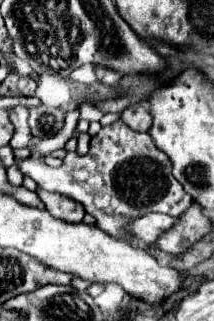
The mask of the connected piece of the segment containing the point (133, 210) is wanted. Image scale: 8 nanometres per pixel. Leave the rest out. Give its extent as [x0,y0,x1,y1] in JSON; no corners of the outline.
[17,120,193,240]

